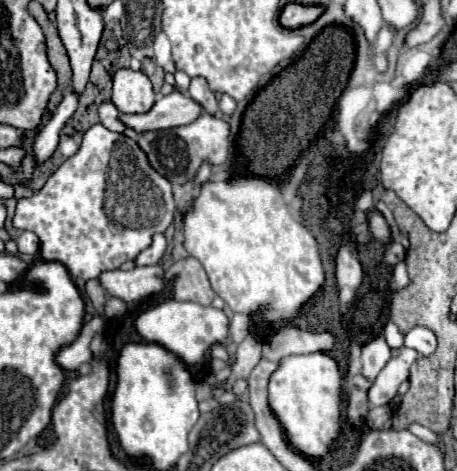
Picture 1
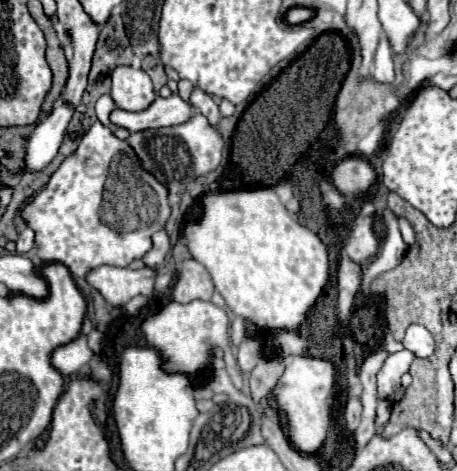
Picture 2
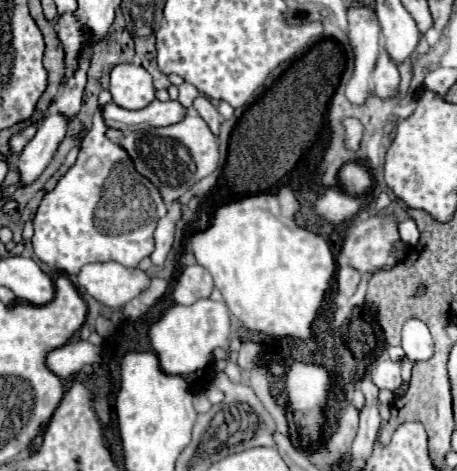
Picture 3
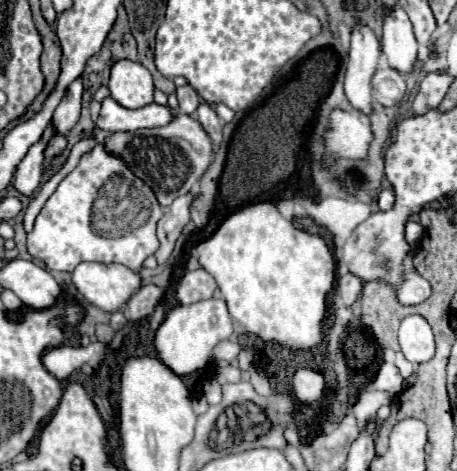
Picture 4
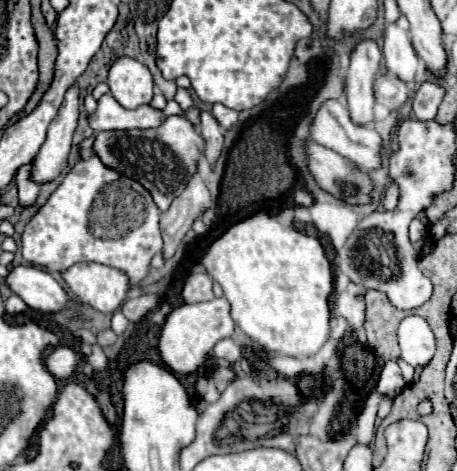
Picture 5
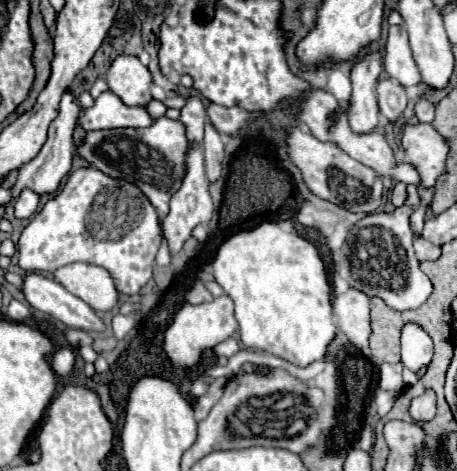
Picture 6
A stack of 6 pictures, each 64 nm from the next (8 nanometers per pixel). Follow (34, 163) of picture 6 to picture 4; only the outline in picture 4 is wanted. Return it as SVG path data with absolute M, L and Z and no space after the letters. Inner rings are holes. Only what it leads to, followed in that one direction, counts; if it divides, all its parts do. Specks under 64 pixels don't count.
M76 78L64 94L64 100L60 100L56 112L54 112L54 126L56 126L56 136L50 142L48 150L46 150L46 158L54 158L62 152L62 148L66 146L66 132L78 122L80 116L80 100L82 100L82 92L84 92L84 84L82 78Z

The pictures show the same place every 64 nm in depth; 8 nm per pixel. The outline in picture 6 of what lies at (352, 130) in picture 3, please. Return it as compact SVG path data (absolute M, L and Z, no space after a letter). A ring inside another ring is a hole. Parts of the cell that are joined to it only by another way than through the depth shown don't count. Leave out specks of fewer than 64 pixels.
M322 90L312 92L312 94L308 96L308 100L302 104L300 122L310 130L310 134L312 134L314 138L318 138L320 142L336 144L342 152L346 152L346 154L352 156L354 160L360 160L364 166L372 168L376 174L380 174L380 176L390 176L390 178L400 180L400 182L406 182L406 184L416 184L418 190L420 190L420 196L422 196L422 204L420 204L420 208L412 214L412 218L410 218L410 228L414 230L414 236L420 236L420 234L422 234L424 214L426 214L426 210L428 210L432 192L420 188L420 176L418 176L418 172L414 170L414 166L410 166L410 164L398 164L398 162L396 162L392 148L388 146L388 142L384 140L384 136L382 136L380 132L354 134L352 128L348 128L348 116L346 116L344 108L340 108L340 104L336 102L336 98L334 98L332 94L322 92ZM334 114L336 114L336 116L334 116Z

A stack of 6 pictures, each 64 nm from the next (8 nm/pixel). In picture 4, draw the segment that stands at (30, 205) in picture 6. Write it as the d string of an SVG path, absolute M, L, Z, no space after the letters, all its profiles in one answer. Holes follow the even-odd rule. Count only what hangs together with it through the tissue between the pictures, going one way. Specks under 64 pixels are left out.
M52 122L44 130L44 136L40 136L36 144L32 144L28 154L24 156L24 160L20 160L16 168L14 188L26 196L34 194L34 190L40 186L44 174L44 144L48 144L48 136L52 136Z

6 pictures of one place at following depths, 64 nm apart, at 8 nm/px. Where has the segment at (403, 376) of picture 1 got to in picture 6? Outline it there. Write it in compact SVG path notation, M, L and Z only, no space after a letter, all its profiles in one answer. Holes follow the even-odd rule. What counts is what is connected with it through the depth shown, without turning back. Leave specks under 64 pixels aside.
M382 364L380 366L380 388L402 392L404 380L402 380L402 364Z

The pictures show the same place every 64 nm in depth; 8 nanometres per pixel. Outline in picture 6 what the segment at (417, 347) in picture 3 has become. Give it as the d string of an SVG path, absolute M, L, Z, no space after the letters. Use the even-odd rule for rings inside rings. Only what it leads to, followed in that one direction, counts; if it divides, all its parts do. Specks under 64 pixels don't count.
M406 322L402 326L402 364L412 372L428 366L434 354L434 344L428 332L416 322Z

